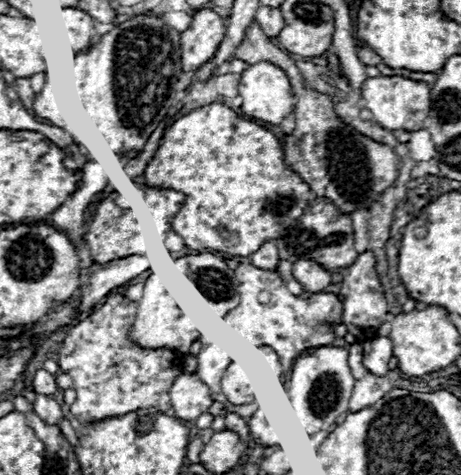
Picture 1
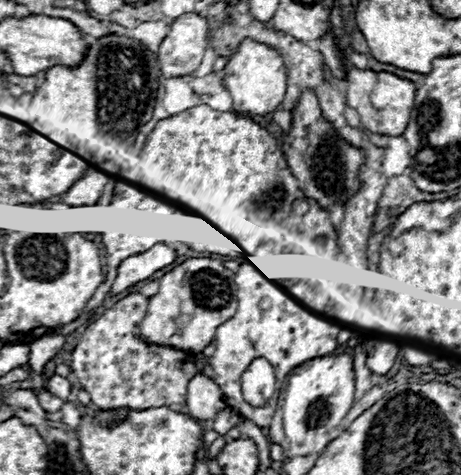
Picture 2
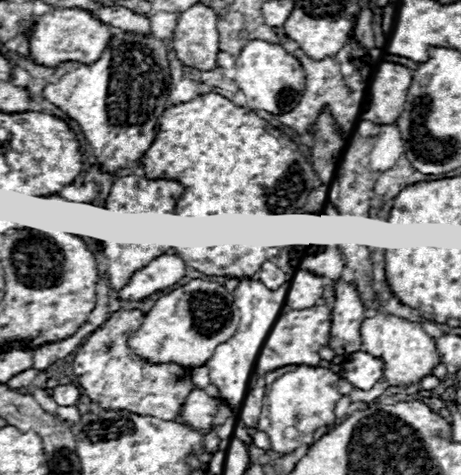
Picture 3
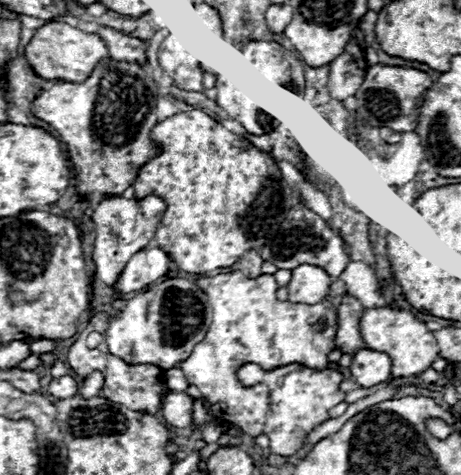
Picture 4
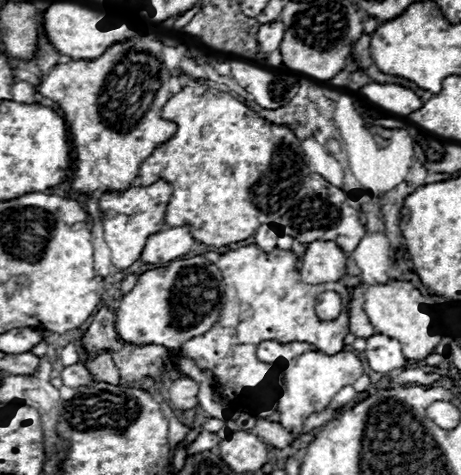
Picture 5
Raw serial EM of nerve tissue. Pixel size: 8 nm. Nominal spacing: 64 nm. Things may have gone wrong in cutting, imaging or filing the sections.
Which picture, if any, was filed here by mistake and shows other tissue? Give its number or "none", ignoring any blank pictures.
none

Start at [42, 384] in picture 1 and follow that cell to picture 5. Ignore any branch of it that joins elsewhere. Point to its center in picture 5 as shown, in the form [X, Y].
[74, 377]

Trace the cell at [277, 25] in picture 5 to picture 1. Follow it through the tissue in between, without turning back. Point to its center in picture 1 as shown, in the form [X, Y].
[271, 20]

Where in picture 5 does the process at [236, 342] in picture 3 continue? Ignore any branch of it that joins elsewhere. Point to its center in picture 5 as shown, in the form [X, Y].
[265, 298]

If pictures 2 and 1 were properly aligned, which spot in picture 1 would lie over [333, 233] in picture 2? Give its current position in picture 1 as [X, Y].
[353, 225]

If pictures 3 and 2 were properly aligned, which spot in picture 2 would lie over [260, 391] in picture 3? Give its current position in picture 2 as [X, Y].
[277, 394]

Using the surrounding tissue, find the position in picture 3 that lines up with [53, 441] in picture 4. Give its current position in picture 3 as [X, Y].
[62, 450]

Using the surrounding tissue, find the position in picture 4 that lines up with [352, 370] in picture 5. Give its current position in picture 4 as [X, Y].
[341, 388]

